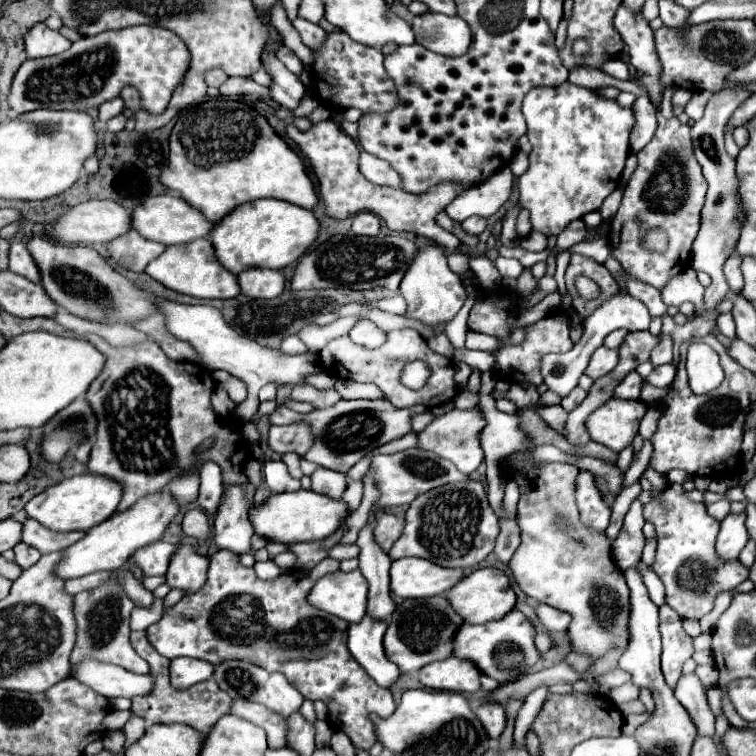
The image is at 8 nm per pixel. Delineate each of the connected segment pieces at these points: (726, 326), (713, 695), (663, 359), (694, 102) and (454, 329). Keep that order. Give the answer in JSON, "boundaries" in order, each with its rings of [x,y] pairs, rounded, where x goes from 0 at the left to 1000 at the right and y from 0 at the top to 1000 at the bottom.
{"boundaries":[[[[958,414],[958,417],[952,417],[950,425],[952,425],[952,427],[950,427],[950,435],[952,435],[960,446],[971,448],[974,443],[971,443],[971,422],[968,422],[968,417],[966,417],[966,414]]],[[[939,909],[937,911],[937,930],[939,930],[939,938],[944,946],[952,946],[955,943],[955,935],[952,935],[952,925],[955,925],[955,917],[952,909]]],[[[881,440],[873,443],[873,454],[862,462],[862,470],[860,470],[860,478],[862,483],[878,483],[878,480],[886,480],[889,478],[889,446],[884,446]]],[[[919,120],[918,128],[913,131],[913,136],[907,139],[907,149],[913,157],[926,157],[929,147],[933,146],[938,128],[942,127],[940,120]]],[[[619,393],[601,422],[590,430],[590,443],[593,443],[595,452],[603,462],[612,462],[615,459],[616,440],[620,437],[618,422],[627,399],[628,396],[626,393]]]]}

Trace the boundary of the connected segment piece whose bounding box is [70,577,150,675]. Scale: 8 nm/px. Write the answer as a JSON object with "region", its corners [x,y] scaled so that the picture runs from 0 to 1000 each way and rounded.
{"region":[[[140,766],[132,776],[122,779],[122,782],[111,782],[103,784],[98,790],[98,811],[101,811],[101,821],[103,821],[103,843],[101,843],[101,853],[95,861],[95,877],[103,877],[108,869],[124,869],[140,877],[151,877],[159,880],[175,890],[183,893],[196,893],[196,877],[190,877],[190,872],[177,861],[175,851],[172,851],[172,808],[177,806],[175,792],[169,790],[169,784],[164,782],[161,771],[156,766]]]}

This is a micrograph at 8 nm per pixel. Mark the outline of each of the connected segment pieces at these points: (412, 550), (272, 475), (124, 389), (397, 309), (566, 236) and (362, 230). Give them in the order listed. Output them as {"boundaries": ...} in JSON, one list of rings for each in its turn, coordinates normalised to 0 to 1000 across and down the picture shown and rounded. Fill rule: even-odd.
{"boundaries":[[[[632,636],[593,639],[553,655],[537,676],[537,697],[529,713],[516,726],[516,739],[556,737],[582,750],[624,750],[651,731],[653,716],[661,705],[659,684],[643,660],[643,647]]],[[[354,610],[349,615],[349,628],[352,628],[352,639],[360,647],[360,652],[376,652],[376,649],[394,649],[397,647],[397,636],[384,631],[384,626],[373,610]]],[[[116,440],[114,448],[130,459],[130,464],[140,472],[140,480],[130,499],[122,504],[122,509],[114,517],[116,533],[122,533],[127,552],[130,552],[130,567],[127,567],[127,586],[119,599],[116,620],[119,626],[130,628],[143,628],[146,634],[156,634],[164,642],[164,660],[159,663],[156,676],[167,676],[175,671],[183,660],[193,655],[204,655],[220,647],[220,642],[241,631],[251,623],[265,626],[267,615],[272,610],[283,610],[294,620],[294,642],[296,644],[323,644],[325,657],[333,663],[339,644],[331,639],[325,628],[325,612],[331,607],[331,589],[320,573],[320,567],[310,560],[310,554],[291,552],[280,533],[278,522],[283,517],[283,501],[278,491],[270,483],[251,480],[251,478],[225,478],[217,464],[196,451],[196,454],[183,454],[175,459],[148,459],[143,456],[135,446]],[[272,581],[283,581],[283,589],[275,591],[272,597],[262,597],[262,589],[270,586]]],[[[524,390],[524,393],[516,393],[516,396],[505,396],[497,399],[483,399],[481,403],[500,406],[505,411],[516,411],[516,414],[524,414],[524,417],[534,417],[537,414],[537,398],[534,398],[532,390]]],[[[765,290],[762,295],[754,295],[746,308],[741,308],[738,329],[751,329],[759,321],[770,321],[771,319],[778,319],[778,308],[775,300],[772,300],[772,292]]],[[[474,282],[468,287],[468,295],[466,295],[466,308],[497,313],[503,308],[503,290],[492,282]]]]}

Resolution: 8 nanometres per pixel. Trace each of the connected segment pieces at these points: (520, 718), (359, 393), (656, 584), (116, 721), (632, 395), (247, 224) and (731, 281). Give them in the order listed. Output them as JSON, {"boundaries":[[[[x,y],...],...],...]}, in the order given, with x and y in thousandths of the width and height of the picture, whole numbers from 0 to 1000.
{"boundaries":[[[[712,909],[704,919],[698,919],[698,925],[693,927],[690,938],[685,940],[683,946],[683,954],[680,954],[680,983],[683,985],[690,985],[693,983],[693,972],[696,967],[701,964],[704,954],[712,948],[714,938],[717,938],[717,930],[722,927],[725,922],[725,909]]],[[[448,500],[443,507],[443,515],[458,529],[483,525],[484,528],[511,528],[511,522],[505,522],[505,517],[497,509],[484,509],[484,507],[470,507]]],[[[849,742],[844,745],[844,750],[849,753],[849,763],[852,763],[852,771],[857,776],[857,784],[860,784],[860,792],[868,798],[868,800],[878,800],[881,798],[881,790],[878,790],[878,774],[876,769],[865,761],[865,755],[860,755]]],[[[146,940],[140,948],[138,948],[138,962],[143,964],[143,967],[148,967],[148,964],[161,964],[164,959],[167,959],[167,954],[169,954],[169,948],[175,946],[175,940]]],[[[836,491],[817,507],[817,512],[812,515],[812,525],[839,530],[847,525],[847,509],[849,509],[849,499],[841,491]]],[[[341,263],[312,274],[312,279],[304,279],[288,292],[278,306],[278,319],[288,348],[315,364],[333,353],[376,356],[378,351],[392,348],[418,319],[421,303],[423,295],[413,279],[368,263]]],[[[968,337],[968,340],[963,340],[960,348],[958,348],[958,364],[960,364],[960,372],[963,372],[963,377],[966,377],[968,385],[979,385],[981,377],[984,377],[984,372],[981,372],[981,358],[979,358],[979,345],[981,345],[979,340]]]]}

